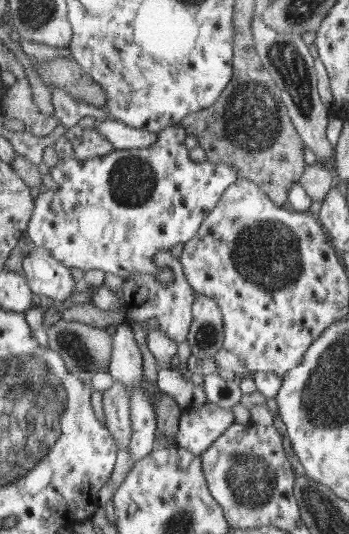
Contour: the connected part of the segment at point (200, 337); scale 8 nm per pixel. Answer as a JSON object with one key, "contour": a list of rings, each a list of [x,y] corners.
{"contour":[[[199,294],[194,303],[194,322],[189,345],[196,359],[213,358],[224,349],[224,318],[218,303],[210,296]]]}

